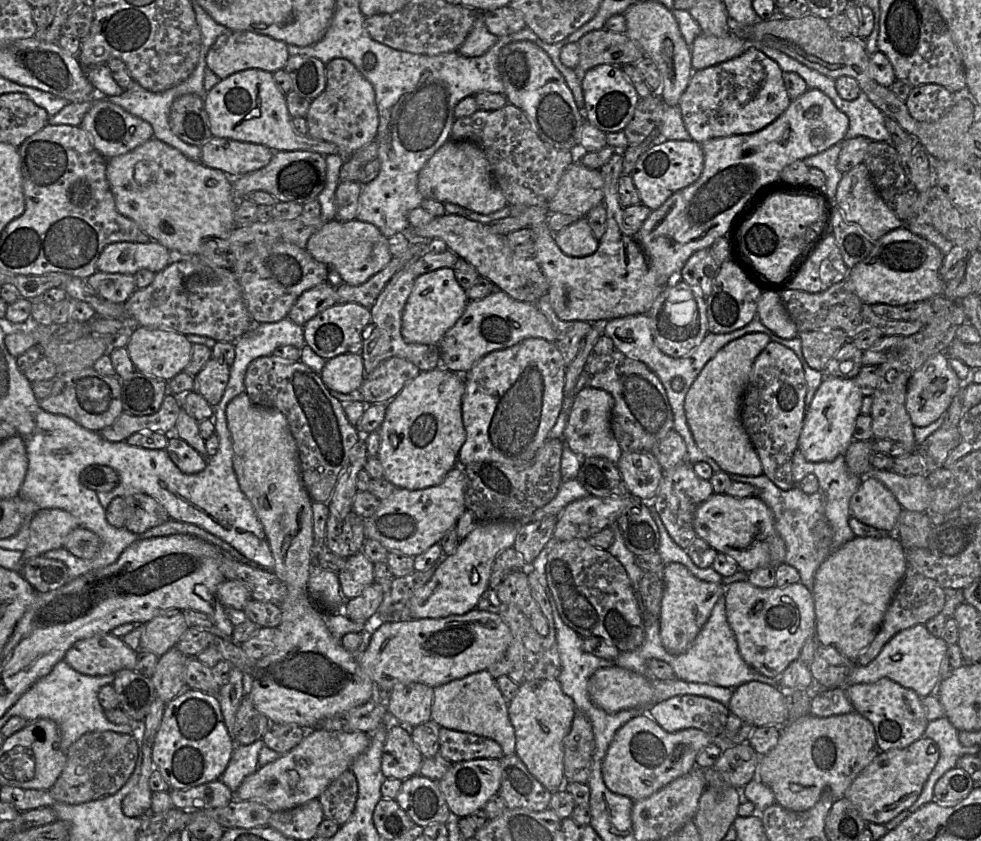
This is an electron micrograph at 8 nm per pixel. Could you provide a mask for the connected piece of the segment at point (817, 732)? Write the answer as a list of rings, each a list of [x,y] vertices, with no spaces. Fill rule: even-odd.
[[[858,712],[830,717],[808,714],[780,728],[777,745],[767,754],[760,755],[757,778],[771,788],[776,803],[792,811],[806,811],[816,805],[824,792],[831,792],[836,800],[844,797],[853,780],[879,752],[873,724]]]

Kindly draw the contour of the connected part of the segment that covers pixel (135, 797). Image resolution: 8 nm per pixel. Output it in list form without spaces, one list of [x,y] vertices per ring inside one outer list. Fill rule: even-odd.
[[[144,740],[143,762],[139,782],[122,802],[122,811],[126,817],[138,818],[150,812],[153,792],[149,788],[149,778],[154,770],[152,743]]]

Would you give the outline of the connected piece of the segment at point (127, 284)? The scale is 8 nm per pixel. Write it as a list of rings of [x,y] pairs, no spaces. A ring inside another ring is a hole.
[[[96,271],[85,279],[102,298],[124,304],[137,289],[134,275]]]

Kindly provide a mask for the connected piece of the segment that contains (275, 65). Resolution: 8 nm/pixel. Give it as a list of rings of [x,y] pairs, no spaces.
[[[228,29],[211,46],[206,56],[206,64],[222,80],[234,73],[251,68],[274,73],[285,68],[289,57],[288,45],[283,41],[250,31]]]

